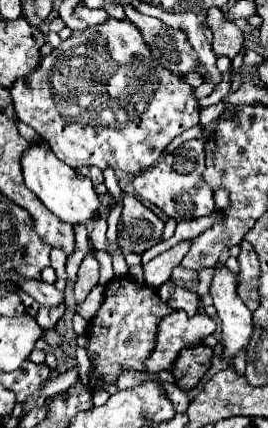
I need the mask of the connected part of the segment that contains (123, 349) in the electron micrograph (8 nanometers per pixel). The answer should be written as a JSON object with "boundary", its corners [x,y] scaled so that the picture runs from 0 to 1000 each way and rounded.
{"boundary":[[[478,640],[448,650],[425,645],[388,673],[388,706],[373,724],[328,757],[321,822],[343,855],[343,869],[328,874],[336,902],[373,907],[366,888],[388,897],[425,897],[463,864],[537,864],[537,846],[582,808],[590,757],[634,729],[642,720],[597,701],[582,673],[515,664]]]}

